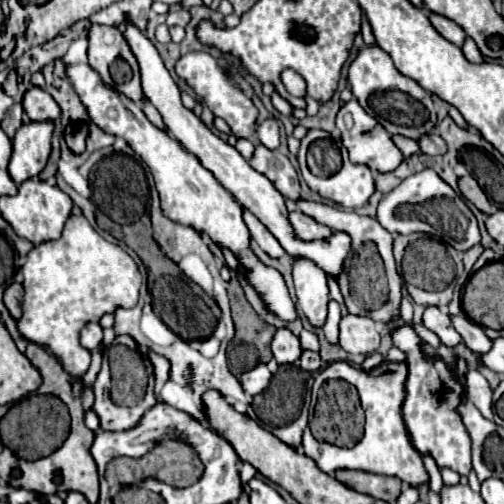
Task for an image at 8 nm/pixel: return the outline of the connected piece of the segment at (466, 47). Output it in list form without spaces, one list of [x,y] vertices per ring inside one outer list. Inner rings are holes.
[[[468,37],[468,39],[466,39],[466,43],[462,45],[462,53],[464,53],[464,57],[466,57],[470,63],[484,63],[482,53],[478,51],[476,43],[474,43],[470,37]]]

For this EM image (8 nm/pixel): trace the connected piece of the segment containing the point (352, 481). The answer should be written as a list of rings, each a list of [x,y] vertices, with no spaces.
[[[336,471],[336,479],[358,493],[366,493],[386,503],[394,503],[402,491],[402,481],[398,477],[374,475],[366,471]]]

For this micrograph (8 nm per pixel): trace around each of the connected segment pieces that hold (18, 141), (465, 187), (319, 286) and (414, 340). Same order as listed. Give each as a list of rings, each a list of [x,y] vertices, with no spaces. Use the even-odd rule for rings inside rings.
[[[30,121],[16,131],[12,139],[12,165],[8,165],[8,173],[16,183],[36,177],[46,167],[52,151],[52,133],[54,123],[50,121]]]
[[[472,175],[462,177],[462,179],[458,181],[458,185],[460,185],[462,195],[464,195],[470,203],[474,203],[482,213],[486,213],[486,215],[492,215],[492,213],[494,213],[492,203],[488,201],[488,197],[486,197],[484,191],[478,187],[478,183],[476,183],[476,179],[474,179]]]
[[[296,259],[292,275],[298,307],[308,317],[312,327],[322,327],[326,323],[330,301],[326,273],[308,259]]]
[[[402,325],[392,329],[392,343],[402,349],[406,353],[406,365],[408,365],[408,377],[406,377],[406,399],[402,401],[402,417],[404,417],[404,425],[406,431],[410,435],[410,443],[412,447],[424,457],[424,455],[432,455],[436,465],[440,469],[448,467],[452,471],[456,471],[458,475],[468,477],[472,471],[472,463],[470,463],[470,437],[468,431],[462,423],[462,417],[458,415],[458,405],[464,399],[464,383],[462,379],[466,379],[466,361],[462,357],[454,359],[454,369],[448,367],[448,363],[440,357],[440,355],[426,355],[422,349],[422,339],[416,335],[416,331],[410,325]]]

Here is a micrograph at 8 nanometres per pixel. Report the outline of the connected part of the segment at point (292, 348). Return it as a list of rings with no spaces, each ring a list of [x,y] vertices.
[[[286,327],[276,331],[270,347],[272,347],[274,359],[278,363],[294,363],[294,361],[300,359],[300,353],[302,353],[298,337],[290,329],[286,329]]]

